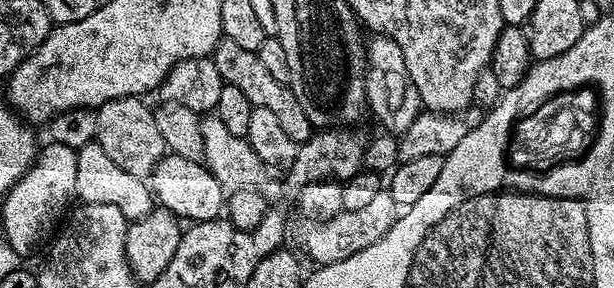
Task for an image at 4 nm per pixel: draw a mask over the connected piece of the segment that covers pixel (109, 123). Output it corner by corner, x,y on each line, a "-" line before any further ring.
139,96
109,100
105,105
95,110
97,116
97,132
95,141
105,148
105,156
113,160
129,176
137,176
144,180
150,179
155,165
165,155
165,147
161,140
161,132
157,129
157,122
152,107
146,106
144,99

